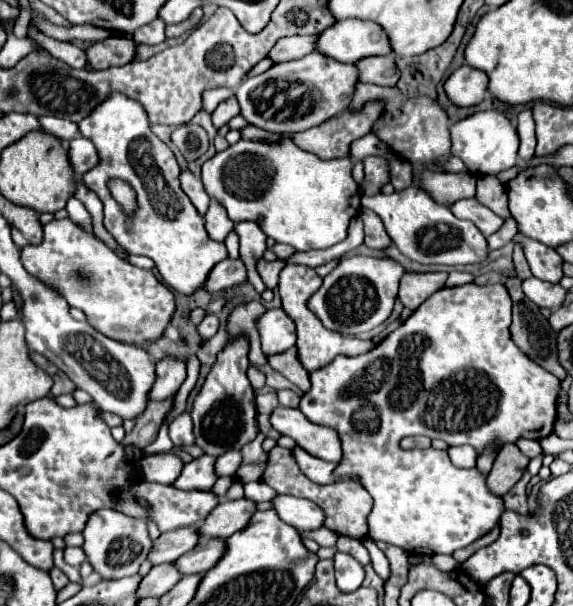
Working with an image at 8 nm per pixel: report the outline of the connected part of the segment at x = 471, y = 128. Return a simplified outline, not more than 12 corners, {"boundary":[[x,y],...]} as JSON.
{"boundary":[[499,111],[451,125],[451,153],[473,175],[517,163],[517,131]]}

